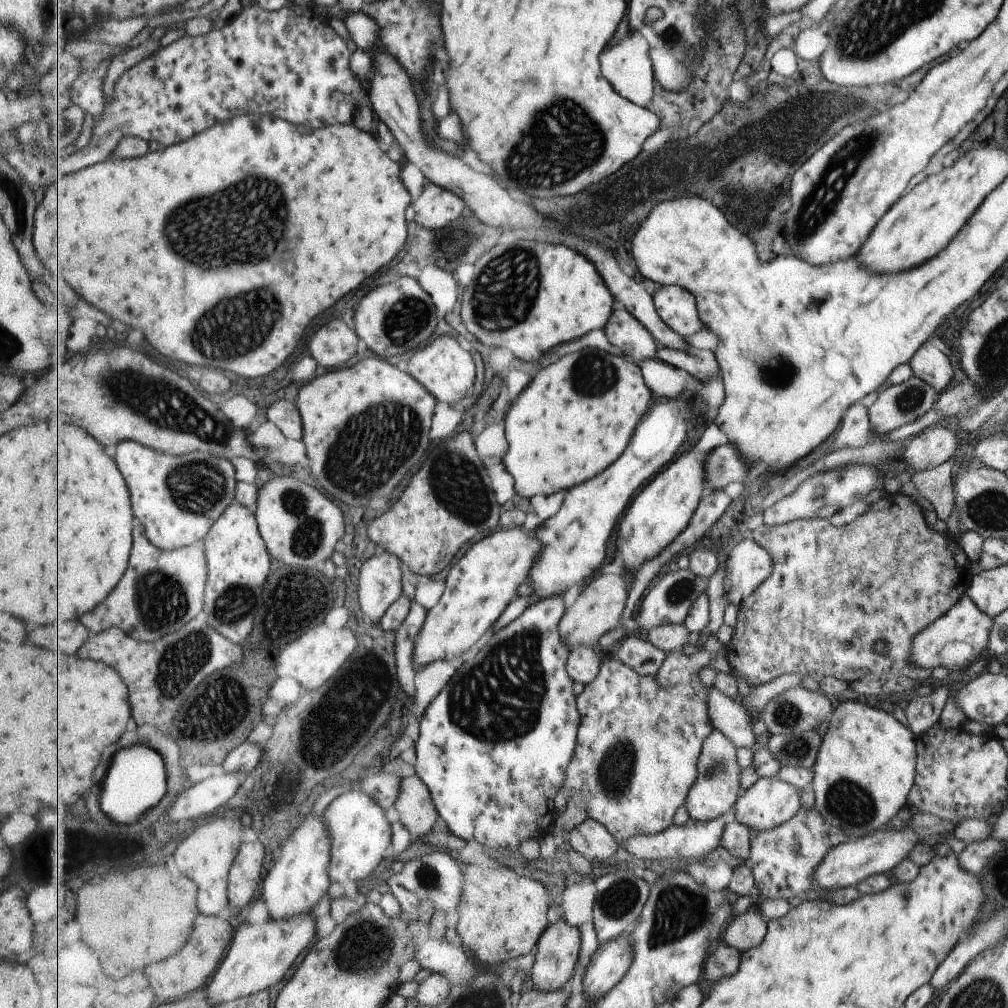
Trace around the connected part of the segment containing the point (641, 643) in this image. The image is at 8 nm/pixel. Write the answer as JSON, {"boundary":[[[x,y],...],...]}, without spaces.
{"boundary":[[[629,637],[621,644],[616,658],[642,675],[657,675],[667,655],[648,640]]]}

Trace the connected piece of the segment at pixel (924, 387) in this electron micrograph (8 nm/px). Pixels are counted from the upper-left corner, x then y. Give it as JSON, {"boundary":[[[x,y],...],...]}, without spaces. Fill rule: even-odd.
{"boundary":[[[913,376],[906,382],[901,382],[901,384],[883,386],[878,395],[877,400],[867,409],[867,418],[869,426],[871,426],[871,432],[877,438],[920,418],[929,408],[932,408],[937,398],[937,392],[933,391],[931,386],[917,380]]]}

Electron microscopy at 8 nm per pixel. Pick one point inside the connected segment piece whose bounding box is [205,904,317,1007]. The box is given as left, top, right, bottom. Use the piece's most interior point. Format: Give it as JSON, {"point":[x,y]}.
{"point":[260,953]}

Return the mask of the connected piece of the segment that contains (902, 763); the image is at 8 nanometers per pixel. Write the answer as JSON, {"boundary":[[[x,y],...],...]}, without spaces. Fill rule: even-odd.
{"boundary":[[[844,701],[837,703],[833,714],[829,717],[829,722],[826,722],[822,727],[821,746],[819,746],[815,767],[814,767],[814,782],[813,791],[815,794],[814,809],[822,814],[827,824],[831,826],[837,826],[845,835],[847,839],[860,839],[869,835],[869,832],[874,832],[882,828],[883,825],[889,824],[891,821],[895,821],[899,818],[902,809],[907,806],[907,794],[911,792],[911,786],[913,786],[915,776],[915,736],[909,731],[909,728],[903,726],[895,720],[891,714],[879,710],[879,708],[873,708],[869,704],[861,704],[861,702]]]}

